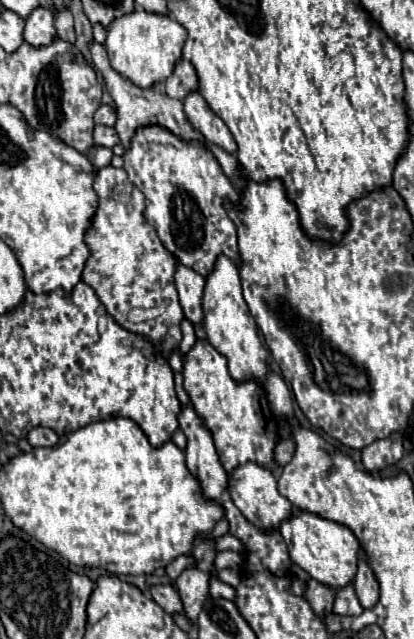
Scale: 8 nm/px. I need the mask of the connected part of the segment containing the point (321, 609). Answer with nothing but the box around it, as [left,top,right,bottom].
[304,583,334,619]

